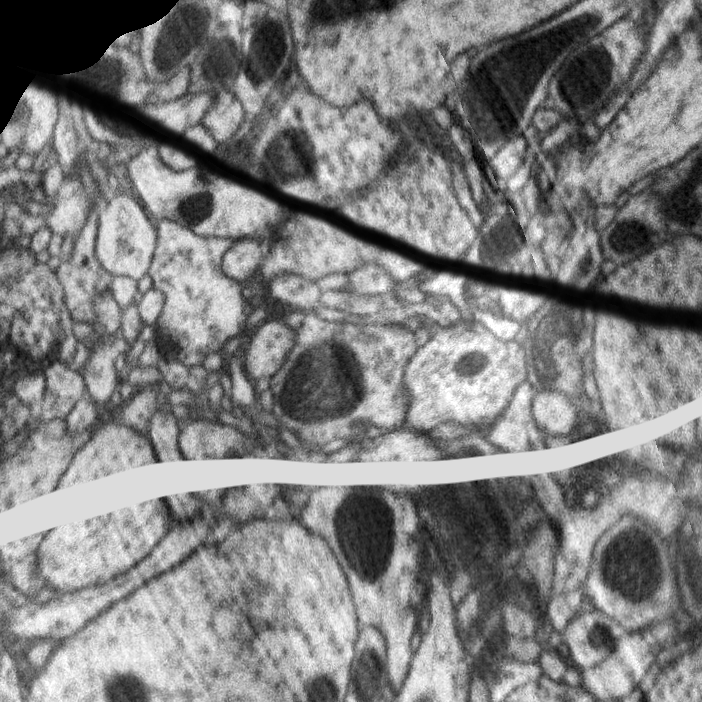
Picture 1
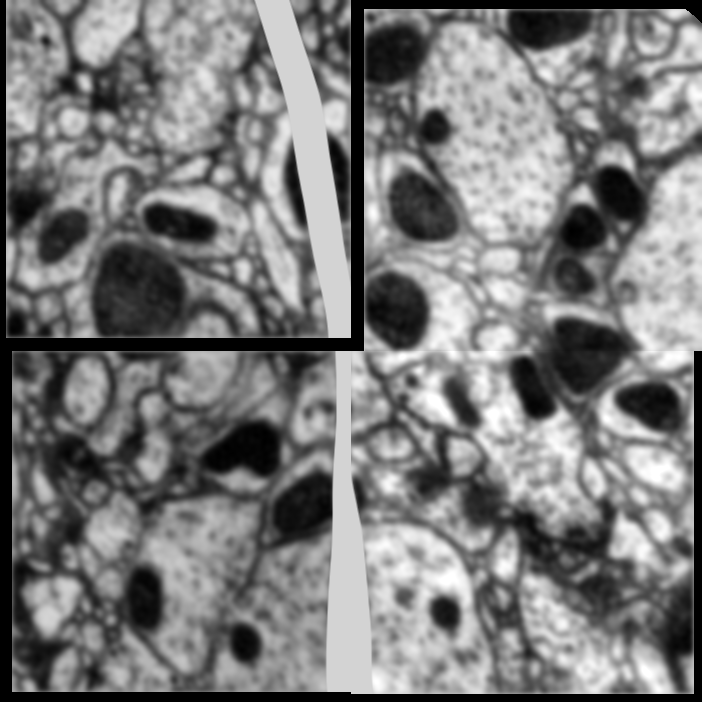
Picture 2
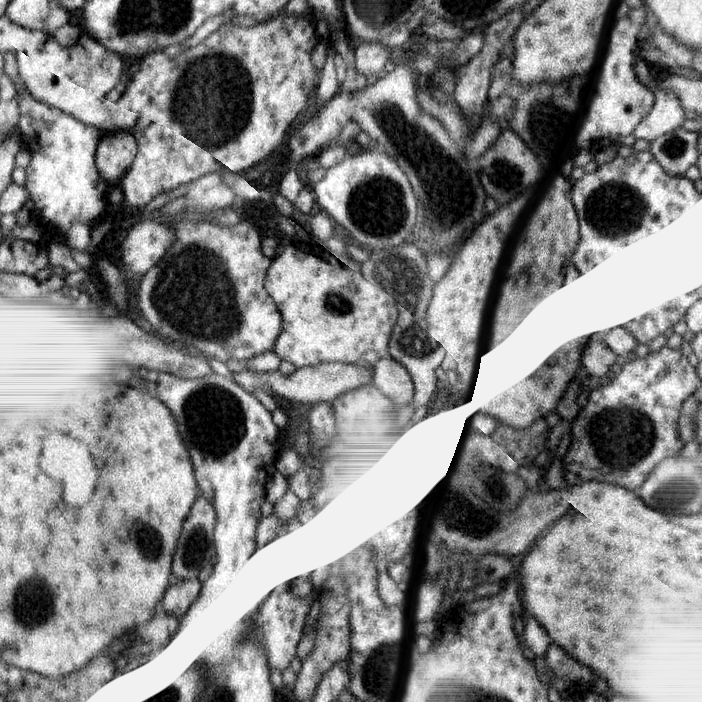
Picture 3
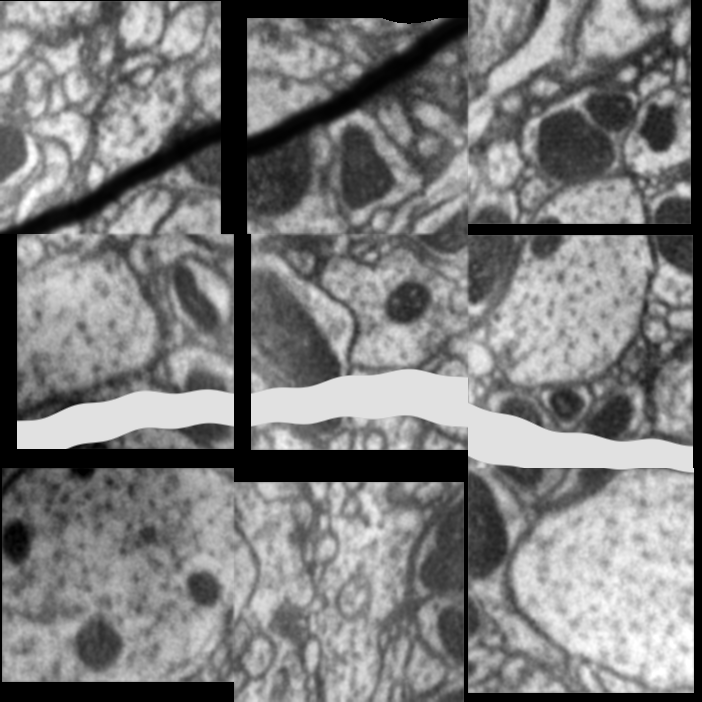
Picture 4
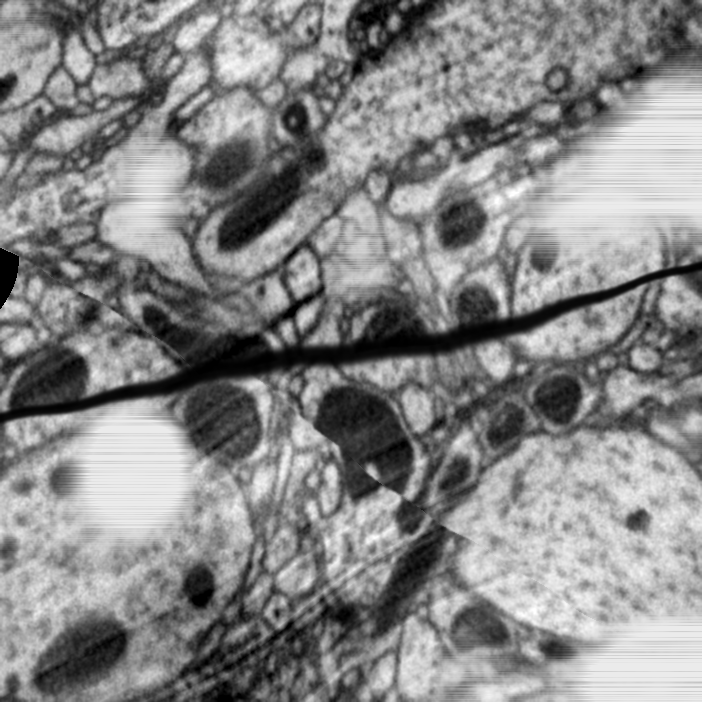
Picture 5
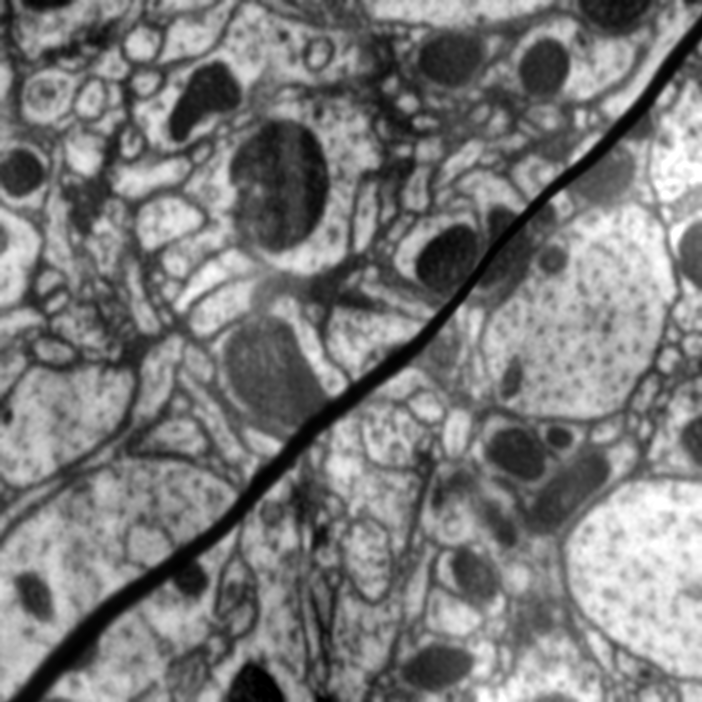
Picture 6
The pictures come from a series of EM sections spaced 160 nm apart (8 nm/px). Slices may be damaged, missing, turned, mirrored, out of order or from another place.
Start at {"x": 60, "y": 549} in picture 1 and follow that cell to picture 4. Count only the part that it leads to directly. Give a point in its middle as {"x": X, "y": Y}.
{"x": 80, "y": 316}

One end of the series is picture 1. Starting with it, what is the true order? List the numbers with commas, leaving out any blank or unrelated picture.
1, 3, 6, 4, 2, 5

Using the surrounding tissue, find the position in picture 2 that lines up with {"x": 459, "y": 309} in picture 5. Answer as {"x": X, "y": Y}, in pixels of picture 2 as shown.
{"x": 413, "y": 226}

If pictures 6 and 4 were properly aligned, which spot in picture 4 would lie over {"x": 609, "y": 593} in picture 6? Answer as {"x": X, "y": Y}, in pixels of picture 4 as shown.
{"x": 595, "y": 609}

